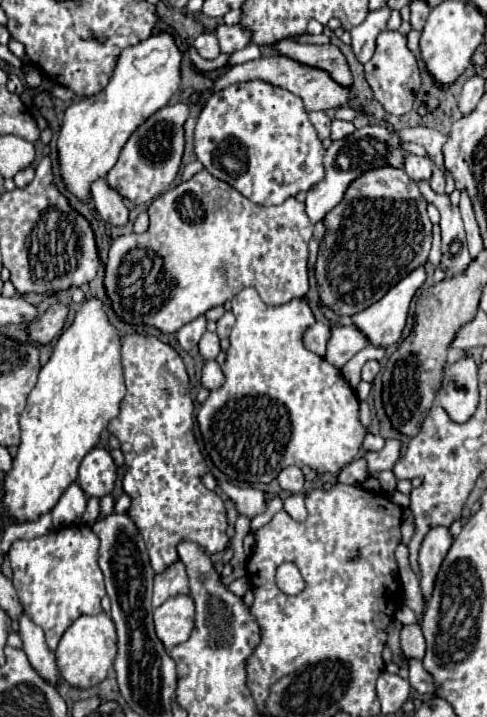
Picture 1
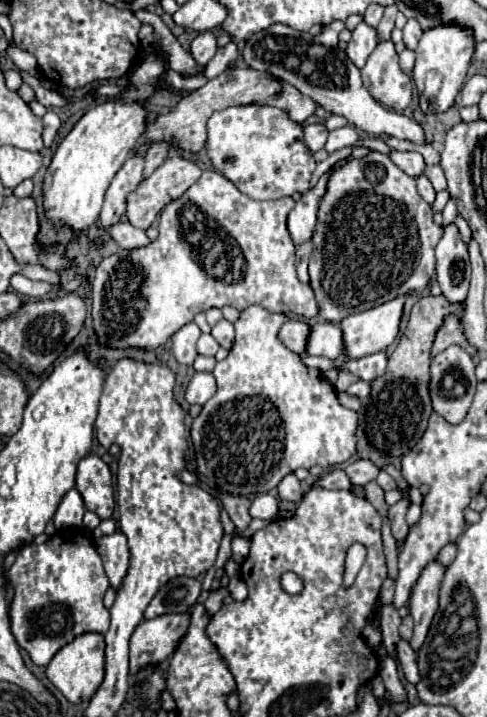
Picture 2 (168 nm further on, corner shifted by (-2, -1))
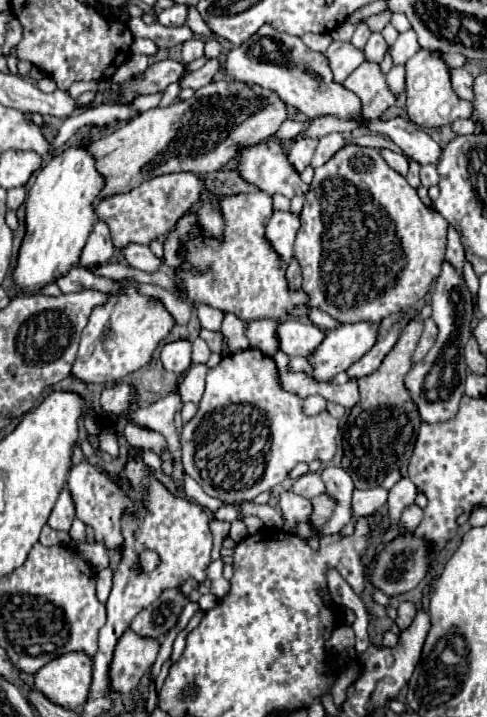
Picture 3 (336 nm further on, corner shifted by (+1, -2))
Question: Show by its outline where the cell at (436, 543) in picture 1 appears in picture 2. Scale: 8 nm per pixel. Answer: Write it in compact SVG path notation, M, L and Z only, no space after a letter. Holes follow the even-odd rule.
M431 561L421 577L417 579L413 591L411 591L411 599L409 599L409 611L411 617L415 621L415 633L409 641L409 645L413 647L413 651L419 651L419 647L425 641L425 635L429 631L429 625L433 621L433 615L437 611L437 599L439 599L439 585L443 579L445 569L437 563Z

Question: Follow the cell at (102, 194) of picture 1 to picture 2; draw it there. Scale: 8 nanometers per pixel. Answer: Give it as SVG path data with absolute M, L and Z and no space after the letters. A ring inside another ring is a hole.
M121 221L109 229L109 235L117 241L121 249L141 249L143 245L149 245L149 237L145 231L133 227L129 221Z

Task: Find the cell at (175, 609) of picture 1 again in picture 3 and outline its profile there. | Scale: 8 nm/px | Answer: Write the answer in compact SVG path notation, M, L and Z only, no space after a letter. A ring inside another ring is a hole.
M126 630L116 646L116 654L110 666L112 690L130 692L138 686L140 678L150 672L160 650L160 642L150 636L140 636L134 630Z

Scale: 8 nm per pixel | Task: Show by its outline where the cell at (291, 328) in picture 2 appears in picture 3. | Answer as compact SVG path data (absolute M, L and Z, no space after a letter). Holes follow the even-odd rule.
M254 320L248 324L246 328L246 336L250 340L252 346L264 350L264 354L274 356L280 348L280 340L276 334L278 328L278 320Z

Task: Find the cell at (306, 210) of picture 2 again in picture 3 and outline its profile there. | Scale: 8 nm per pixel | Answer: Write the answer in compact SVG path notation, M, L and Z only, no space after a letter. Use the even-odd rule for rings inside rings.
M274 212L268 220L268 240L276 246L276 252L284 258L284 266L288 266L294 254L294 240L300 230L300 218L294 212Z

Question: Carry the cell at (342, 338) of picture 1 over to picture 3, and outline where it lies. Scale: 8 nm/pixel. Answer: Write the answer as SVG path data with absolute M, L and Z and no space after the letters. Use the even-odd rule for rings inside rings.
M294 318L280 322L280 350L290 356L310 358L324 338L326 332L312 322L302 322Z

